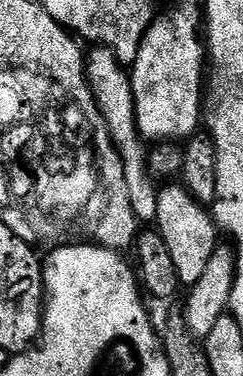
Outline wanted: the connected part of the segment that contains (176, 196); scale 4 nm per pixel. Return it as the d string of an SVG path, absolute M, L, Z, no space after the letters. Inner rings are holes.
M176 184L160 188L157 194L158 205L154 224L173 259L180 284L192 287L203 276L211 261L211 255L218 247L219 230L213 224L210 212L194 200L186 187Z

